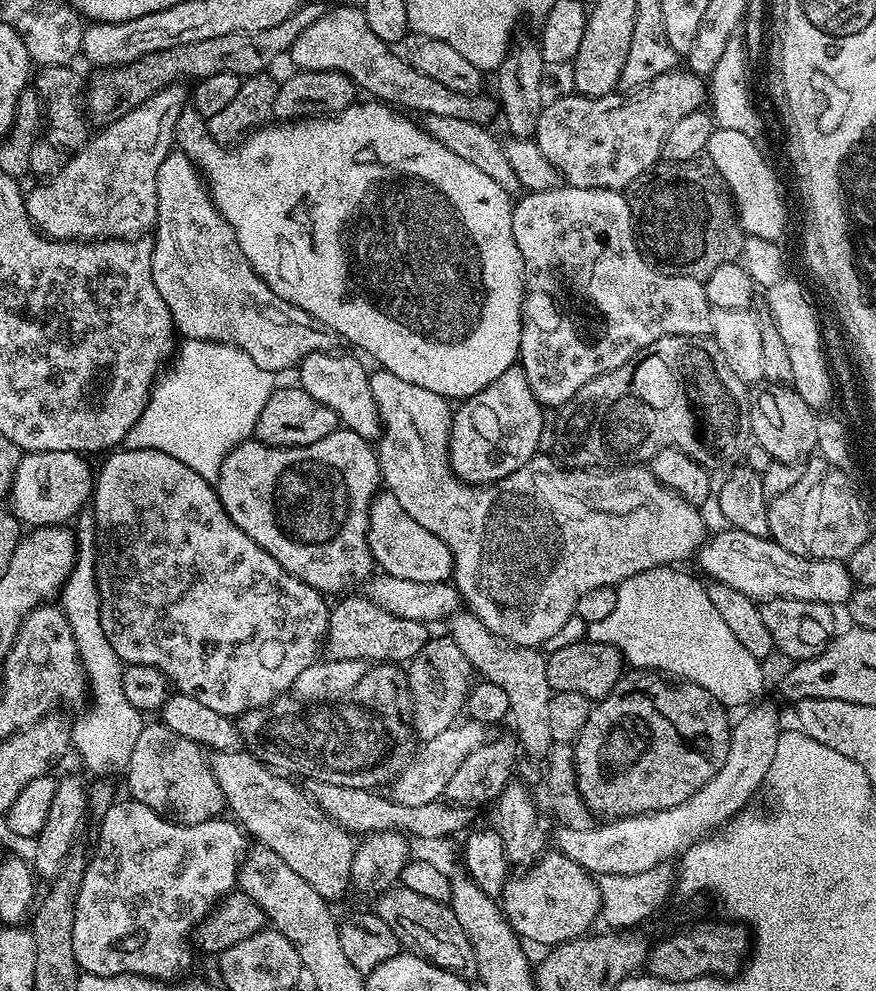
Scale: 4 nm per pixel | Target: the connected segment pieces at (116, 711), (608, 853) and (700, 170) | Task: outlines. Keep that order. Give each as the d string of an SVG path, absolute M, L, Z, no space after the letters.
M81 509L75 517L74 535L77 546L75 564L60 590L58 607L70 624L80 665L84 670L89 702L91 696L92 700L88 709L71 723L69 741L73 751L81 758L83 767L92 772L91 775L110 776L118 766L122 768L127 765L134 742L143 728L144 716L126 700L122 690L126 666L114 653L114 648L102 630L100 595L96 582L96 523L91 509Z
M764 703L749 707L737 724L735 721L728 737L728 753L719 761L716 773L710 782L706 782L706 786L702 786L702 790L698 790L686 802L661 812L612 818L586 830L557 827L555 851L597 877L634 875L675 861L688 848L715 833L732 817L745 811L749 807L748 799L760 787L765 787L782 725L775 706Z
M707 155L695 156L686 162L674 162L673 160L657 162L653 168L646 170L638 178L634 178L634 182L628 184L626 195L630 206L632 229L636 235L636 245L640 247L640 253L644 255L646 262L657 268L658 271L671 276L685 276L703 282L710 278L710 274L714 274L714 270L718 270L718 266L726 266L741 259L744 250L745 231L740 226L740 218L736 214L736 205L732 202L732 194L722 178L722 174L718 174L714 162Z

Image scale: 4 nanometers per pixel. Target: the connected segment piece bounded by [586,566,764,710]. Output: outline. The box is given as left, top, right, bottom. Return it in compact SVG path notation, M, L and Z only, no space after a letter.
M676 566L651 568L626 578L616 588L614 611L608 617L602 618L602 622L587 625L587 639L614 646L633 669L651 670L702 686L710 690L710 694L714 694L714 698L729 710L740 707L743 709L759 701L760 691L764 688L761 661L752 657L749 650L742 646L742 642L738 642L733 631L726 626L725 620L714 610L713 603L707 597L705 585L699 584L694 577L679 572L680 570Z

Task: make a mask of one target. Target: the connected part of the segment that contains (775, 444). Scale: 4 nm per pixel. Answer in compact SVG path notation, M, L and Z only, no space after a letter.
M782 384L764 386L764 389L754 396L752 434L755 443L760 443L761 450L766 455L772 456L768 458L775 463L800 464L817 451L818 416L814 409L799 397L793 387Z

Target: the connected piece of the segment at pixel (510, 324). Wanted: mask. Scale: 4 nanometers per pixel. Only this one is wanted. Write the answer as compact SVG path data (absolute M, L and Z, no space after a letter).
M357 102L352 104L346 110L336 113L335 116L301 118L285 123L283 126L276 126L280 128L264 126L259 130L249 132L235 146L216 144L214 138L210 138L205 117L199 116L191 106L188 106L180 113L180 117L176 122L174 144L179 151L185 152L191 158L192 165L200 171L200 175L204 177L205 184L208 185L208 194L211 196L212 201L216 203L216 209L220 211L224 221L232 227L242 254L246 254L246 262L250 262L250 266L259 274L262 282L266 282L266 286L270 286L270 290L274 290L274 294L278 294L278 298L282 298L302 310L306 310L306 314L310 314L314 318L318 318L318 322L330 326L330 330L334 330L341 341L349 340L354 347L361 348L368 356L373 356L380 363L377 365L383 371L398 374L398 378L402 378L402 382L410 382L414 386L423 386L425 390L434 390L434 394L445 397L452 402L466 400L468 397L478 394L478 390L490 386L490 382L494 382L494 378L498 378L498 374L502 374L507 368L513 367L520 355L520 312L524 308L524 263L522 262L522 254L518 254L518 242L514 242L514 230L512 229L512 205L514 200L509 192L502 190L501 186L495 184L493 178L488 178L486 174L482 174L482 171L466 162L465 159L458 158L442 142L426 132L417 121L415 124L414 121L407 120L406 117L408 116L403 111L397 110L386 103L367 103Z

